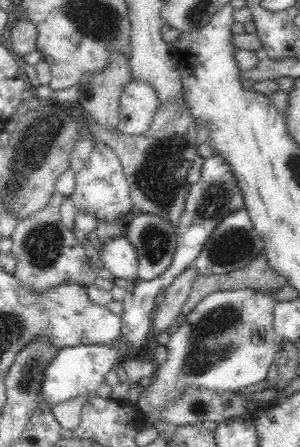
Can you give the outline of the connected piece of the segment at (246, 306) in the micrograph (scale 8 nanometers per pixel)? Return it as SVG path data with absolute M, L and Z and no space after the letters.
M239 288L239 290L219 290L207 294L170 331L171 338L166 345L168 357L157 367L152 383L145 386L144 391L139 394L135 407L147 416L151 411L172 403L188 386L235 392L264 380L278 351L276 346L278 337L273 326L273 311L277 304L273 297L276 292L277 290L271 290L271 292L257 293L252 288Z

